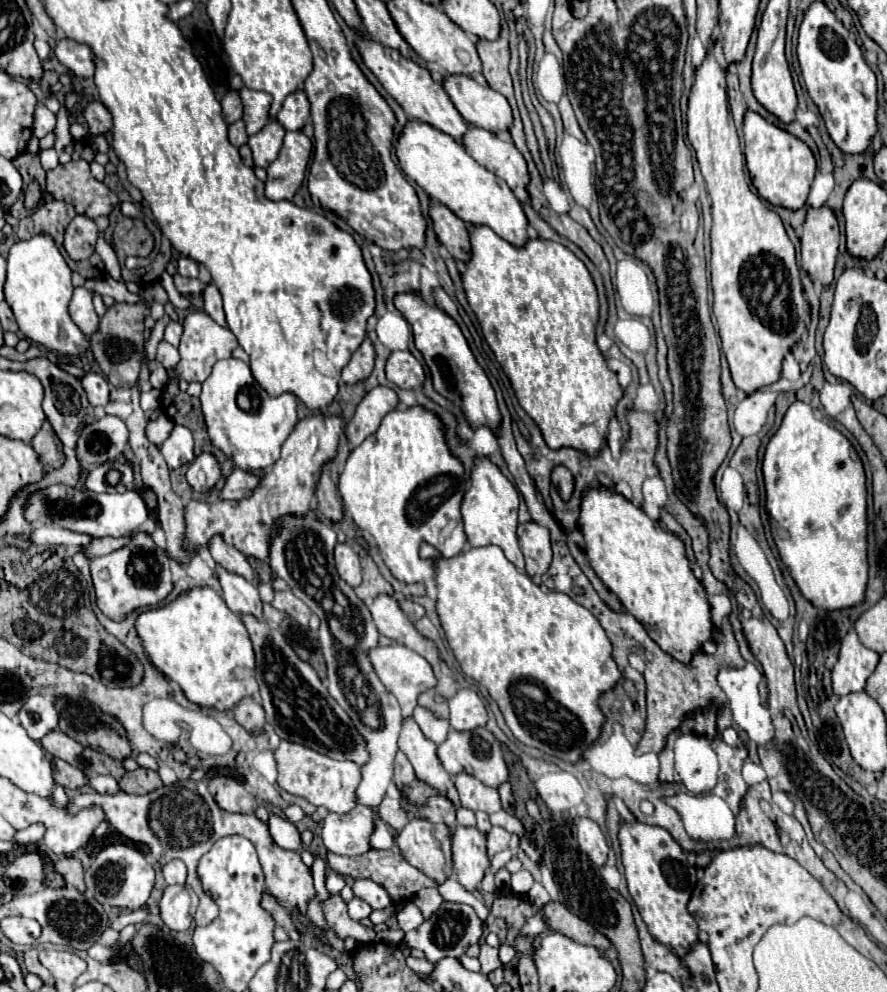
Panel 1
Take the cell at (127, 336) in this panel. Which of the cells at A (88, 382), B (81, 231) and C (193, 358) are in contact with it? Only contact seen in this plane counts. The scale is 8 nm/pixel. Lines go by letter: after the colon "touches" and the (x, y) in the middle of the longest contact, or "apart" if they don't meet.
A: touches (104, 377)
B: apart
C: apart

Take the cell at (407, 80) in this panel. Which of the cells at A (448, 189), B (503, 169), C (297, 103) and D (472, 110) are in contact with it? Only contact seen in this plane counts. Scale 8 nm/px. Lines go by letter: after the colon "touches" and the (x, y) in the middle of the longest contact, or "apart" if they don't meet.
A: touches (437, 130)
B: touches (465, 133)
C: apart
D: touches (454, 105)

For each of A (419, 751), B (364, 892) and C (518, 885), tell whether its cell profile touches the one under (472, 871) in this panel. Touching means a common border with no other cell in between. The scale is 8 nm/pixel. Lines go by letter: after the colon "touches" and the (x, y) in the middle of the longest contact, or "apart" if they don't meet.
A: touches (465, 825)
B: apart
C: apart

